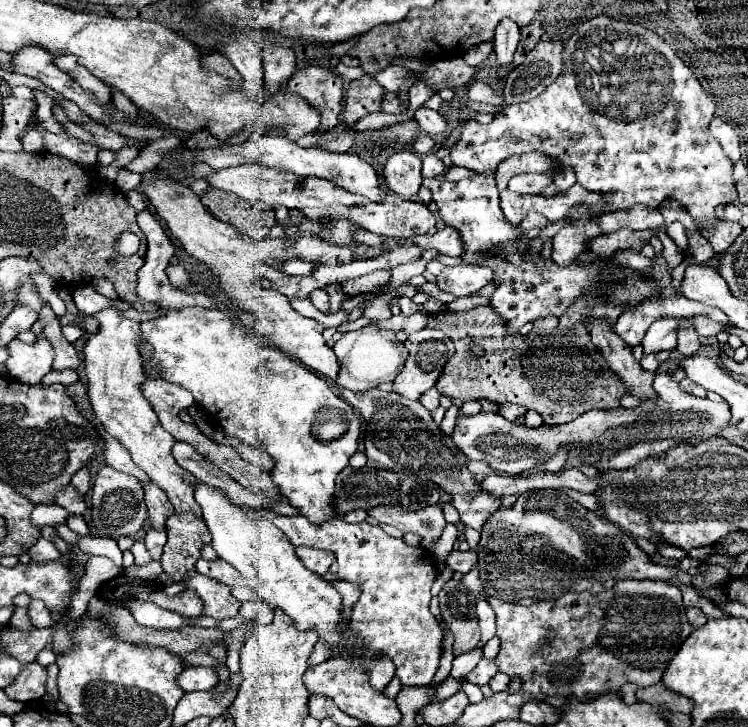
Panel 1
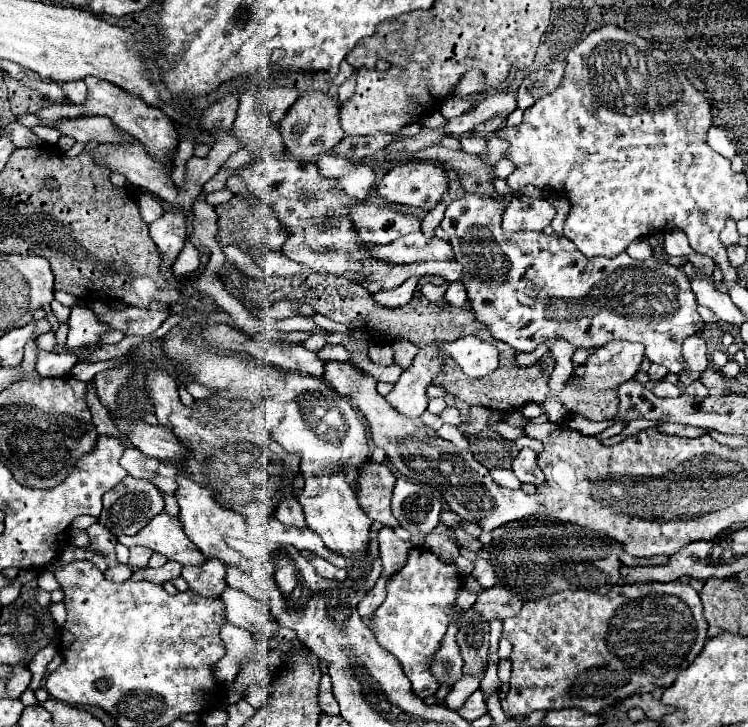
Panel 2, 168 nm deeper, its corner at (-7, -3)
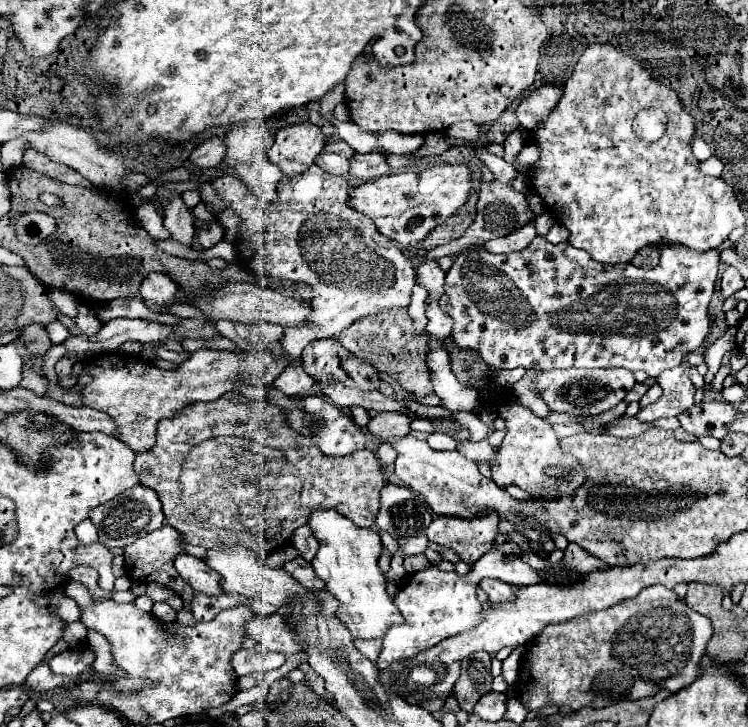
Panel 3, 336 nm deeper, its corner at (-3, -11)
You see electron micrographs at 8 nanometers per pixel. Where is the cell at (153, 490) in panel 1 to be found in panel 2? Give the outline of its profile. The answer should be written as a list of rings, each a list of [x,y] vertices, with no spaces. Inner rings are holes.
[[[159,513],[143,531],[139,531],[139,535],[121,535],[117,540],[127,547],[131,545],[149,547],[155,553],[165,555],[169,561],[177,561],[181,565],[203,563],[203,553],[183,533],[181,521],[167,513]]]

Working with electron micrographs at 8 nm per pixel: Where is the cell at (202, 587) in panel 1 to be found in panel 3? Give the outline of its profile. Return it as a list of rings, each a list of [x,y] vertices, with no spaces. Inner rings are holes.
[[[273,613],[267,617],[259,617],[253,615],[253,619],[249,619],[243,625],[245,635],[253,637],[261,647],[269,649],[269,651],[277,651],[283,655],[295,655],[301,651],[299,643],[293,639],[289,627],[283,621],[283,615]]]

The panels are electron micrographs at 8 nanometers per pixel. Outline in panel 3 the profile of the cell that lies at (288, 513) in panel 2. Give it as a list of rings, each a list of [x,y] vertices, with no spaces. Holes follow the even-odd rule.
[[[307,525],[297,527],[297,529],[293,531],[293,535],[291,535],[291,541],[293,541],[295,549],[299,551],[299,555],[301,555],[303,559],[313,561],[313,557],[315,557],[315,553],[317,553],[319,543],[317,543],[317,539],[313,537],[313,533],[311,533],[311,529],[309,529]]]

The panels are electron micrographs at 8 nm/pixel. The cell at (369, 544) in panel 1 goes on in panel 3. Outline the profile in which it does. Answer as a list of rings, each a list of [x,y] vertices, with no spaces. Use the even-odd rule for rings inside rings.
[[[503,543],[499,549],[491,549],[489,553],[485,553],[467,575],[459,575],[455,571],[441,571],[433,565],[427,565],[425,569],[417,571],[393,597],[393,603],[401,611],[405,621],[401,625],[391,625],[387,629],[387,633],[383,637],[383,649],[377,659],[377,667],[387,669],[397,661],[415,657],[417,653],[431,649],[433,645],[437,645],[439,641],[443,641],[451,635],[457,635],[465,629],[475,627],[475,623],[479,623],[479,611],[483,611],[483,607],[491,605],[491,603],[477,601],[477,595],[475,595],[477,583],[485,577],[507,579],[507,571],[505,571],[507,565],[503,563],[503,557],[509,553],[515,553],[517,557],[515,557],[515,561],[511,561],[511,581],[507,581],[507,583],[531,585],[531,583],[541,581],[541,575],[519,559],[519,547],[513,543]]]

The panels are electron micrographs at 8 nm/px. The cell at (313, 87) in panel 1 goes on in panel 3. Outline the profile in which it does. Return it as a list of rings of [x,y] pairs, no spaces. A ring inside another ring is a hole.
[[[303,121],[277,131],[275,143],[269,149],[269,159],[285,173],[299,175],[315,163],[315,157],[323,151],[327,139],[319,125]]]

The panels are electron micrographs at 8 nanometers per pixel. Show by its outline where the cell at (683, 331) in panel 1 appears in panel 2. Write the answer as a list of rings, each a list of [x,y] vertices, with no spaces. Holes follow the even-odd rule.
[[[697,335],[685,339],[685,343],[683,343],[683,359],[685,359],[685,369],[679,373],[679,381],[677,381],[679,389],[695,383],[699,379],[699,375],[709,367],[705,341],[701,337],[697,337]]]

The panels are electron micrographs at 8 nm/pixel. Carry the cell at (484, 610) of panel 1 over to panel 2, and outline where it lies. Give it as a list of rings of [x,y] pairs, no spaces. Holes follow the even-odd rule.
[[[463,675],[463,679],[459,679],[451,687],[451,691],[449,691],[447,699],[445,699],[445,705],[451,707],[453,711],[457,711],[475,689],[479,689],[479,679],[473,677],[473,675]]]

